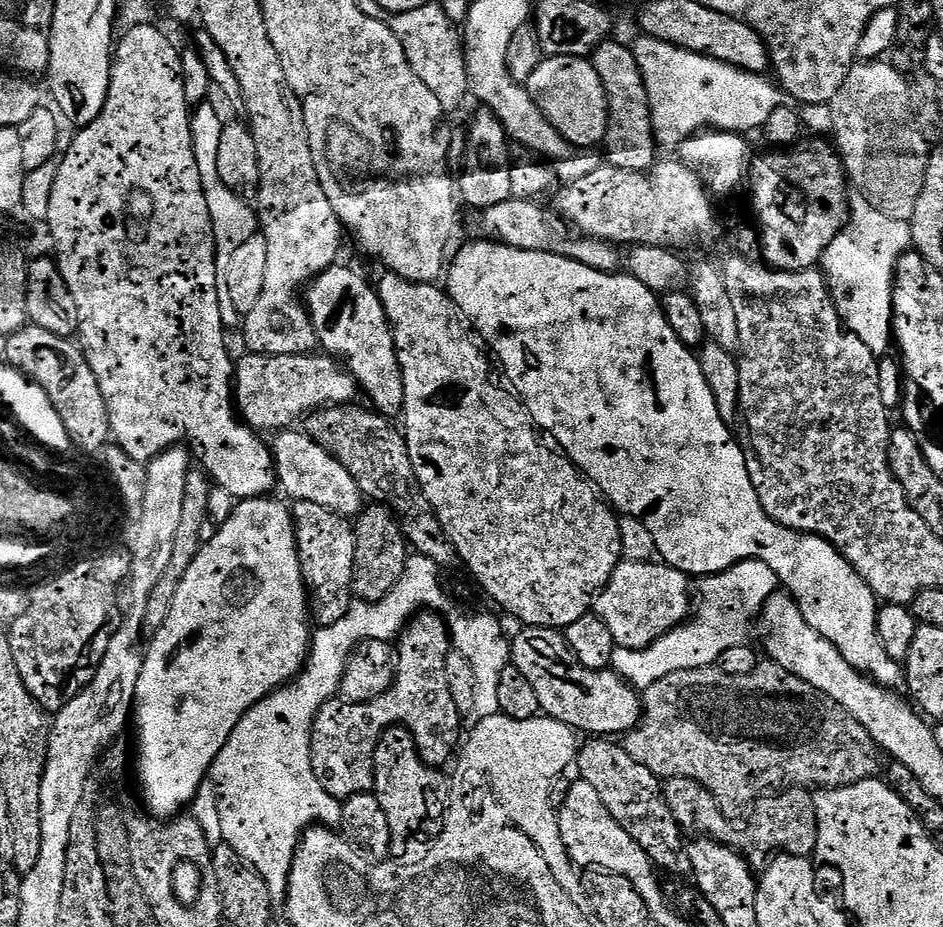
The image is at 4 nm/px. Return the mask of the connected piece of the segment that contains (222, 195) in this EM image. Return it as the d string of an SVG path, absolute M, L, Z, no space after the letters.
M208 103L195 105L192 117L192 145L198 162L198 174L202 178L202 186L206 194L206 206L210 206L210 218L212 219L212 233L216 239L216 250L221 257L229 256L242 242L257 235L258 217L253 205L248 204L241 193L230 190L222 178L218 178L218 142L222 142L222 130L225 124L220 121L218 114L214 114L213 108Z

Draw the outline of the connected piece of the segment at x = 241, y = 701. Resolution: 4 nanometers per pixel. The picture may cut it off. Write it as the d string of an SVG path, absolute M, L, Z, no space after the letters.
M257 498L242 500L230 514L225 524L215 529L212 541L205 543L197 552L194 562L186 570L180 580L178 590L174 594L174 602L170 606L170 614L166 614L162 627L155 629L152 645L143 653L144 665L138 678L136 698L134 701L134 724L136 720L136 776L140 779L142 804L156 818L176 818L185 811L184 808L193 803L197 793L201 791L200 783L212 771L212 763L218 758L222 746L230 738L230 734L238 726L238 722L254 705L263 700L277 688L283 688L289 680L301 671L306 662L310 647L310 609L308 597L304 591L304 579L300 573L300 559L296 553L296 531L292 528L292 513L283 508L273 498Z

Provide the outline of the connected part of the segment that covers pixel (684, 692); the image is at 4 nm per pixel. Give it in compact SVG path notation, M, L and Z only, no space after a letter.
M771 662L757 663L750 674L741 676L722 674L715 666L709 666L674 670L666 674L666 678L658 678L654 686L643 689L640 720L623 737L622 745L634 762L640 762L656 776L672 776L693 785L701 784L725 814L733 814L748 803L759 801L763 792L863 785L879 770L881 759L870 734L853 716L782 666Z

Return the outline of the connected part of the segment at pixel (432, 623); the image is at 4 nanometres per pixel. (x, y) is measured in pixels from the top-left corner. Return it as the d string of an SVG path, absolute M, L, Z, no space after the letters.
M421 610L399 632L398 659L394 664L392 684L382 695L373 700L367 700L364 704L352 704L348 700L333 698L327 700L320 707L312 723L310 754L312 755L312 769L318 778L318 782L322 782L322 790L326 790L326 794L330 794L334 799L343 802L350 796L372 792L374 786L374 770L372 769L374 766L374 750L378 738L388 728L399 726L407 729L409 735L416 740L416 753L434 769L439 769L440 764L446 763L448 759L450 759L449 761L453 759L454 753L462 740L462 732L460 736L462 714L454 706L454 702L450 698L450 690L446 686L444 666L449 651L450 633L445 617L439 612Z

